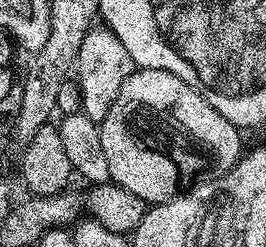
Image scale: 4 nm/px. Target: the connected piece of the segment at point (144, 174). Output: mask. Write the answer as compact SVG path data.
M140 68L125 78L125 86L117 94L117 102L109 106L109 114L98 121L101 134L101 146L105 150L105 159L109 161L110 183L137 194L137 198L146 200L148 205L164 204L180 195L188 186L203 184L207 180L221 178L239 161L245 151L240 129L229 118L217 114L193 86L181 82L177 74L165 70Z

